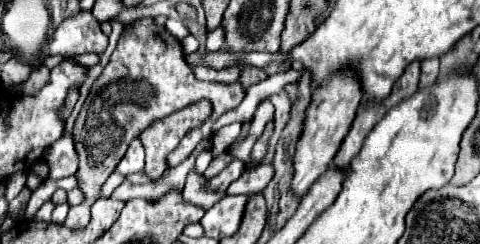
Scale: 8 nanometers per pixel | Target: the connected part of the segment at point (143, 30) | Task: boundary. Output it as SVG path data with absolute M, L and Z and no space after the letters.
M142 18L142 20L134 20L128 30L122 32L120 40L118 40L118 46L110 58L110 62L106 64L104 72L100 74L100 78L92 84L90 88L90 94L88 98L84 100L82 104L82 110L74 122L74 146L76 146L76 152L78 152L78 170L76 170L76 178L78 178L78 188L84 192L84 200L82 204L78 206L70 206L68 203L59 204L55 207L52 214L52 222L57 224L63 224L68 228L84 228L90 220L90 206L100 198L100 188L102 184L108 180L108 176L114 172L116 164L122 160L128 144L138 138L138 134L154 120L162 118L162 116L168 116L172 112L178 112L180 108L186 108L188 104L194 104L194 102L200 102L200 100L210 100L212 102L212 114L208 116L208 120L204 124L200 124L200 128L196 128L196 132L192 134L200 134L200 142L204 138L210 136L210 126L216 122L216 118L232 108L236 108L242 98L244 98L244 88L240 82L234 82L234 84L218 84L218 82L200 82L196 80L196 76L192 74L192 70L188 68L186 60L182 58L182 52L180 52L180 42L164 28L164 26L158 26L154 22L154 18Z

